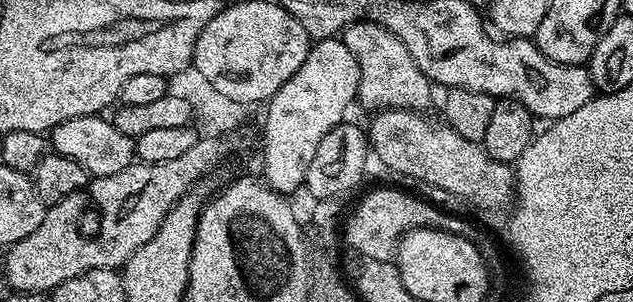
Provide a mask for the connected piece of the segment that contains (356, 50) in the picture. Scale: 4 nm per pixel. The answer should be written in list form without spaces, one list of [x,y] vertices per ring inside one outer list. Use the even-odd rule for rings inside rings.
[[[361,20],[358,24],[350,24],[341,33],[345,46],[349,46],[353,58],[357,58],[361,70],[358,103],[370,110],[386,110],[389,108],[409,108],[427,110],[431,104],[432,81],[413,62],[409,50],[405,50],[405,42],[397,34],[385,30],[370,20]]]

